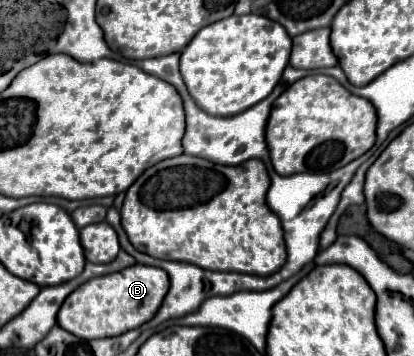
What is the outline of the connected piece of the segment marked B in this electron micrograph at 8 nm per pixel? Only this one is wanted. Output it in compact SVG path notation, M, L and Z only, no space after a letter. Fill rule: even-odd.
M135 264L125 268L123 272L105 274L81 284L61 306L57 322L67 332L85 340L119 336L127 330L139 328L141 324L149 322L161 308L167 292L169 292L169 276L165 274L165 270Z

